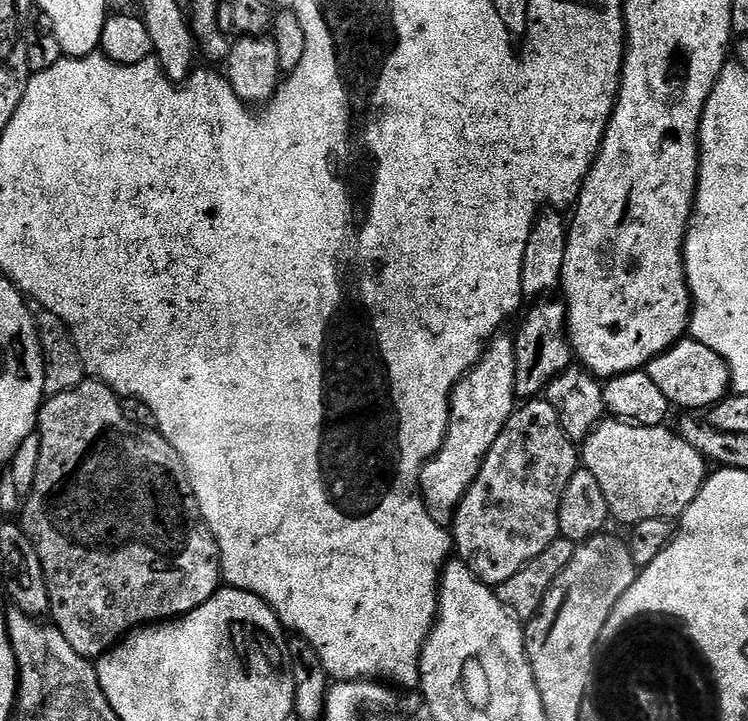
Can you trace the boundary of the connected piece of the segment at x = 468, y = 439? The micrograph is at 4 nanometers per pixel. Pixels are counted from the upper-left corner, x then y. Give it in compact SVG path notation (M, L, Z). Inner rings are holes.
M497 334L488 341L480 361L454 386L446 438L420 469L420 496L430 518L443 528L451 529L454 514L466 490L470 490L474 478L478 478L478 470L482 470L490 446L498 442L498 434L502 434L506 422L518 407L514 378L516 341L511 335L504 335Z

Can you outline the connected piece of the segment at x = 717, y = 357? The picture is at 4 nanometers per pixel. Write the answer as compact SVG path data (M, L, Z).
M685 338L679 340L673 348L668 348L658 358L654 358L646 369L649 378L666 394L669 405L684 410L707 410L713 408L720 400L729 395L732 386L732 372L722 354L710 350L710 346L702 346L702 342Z

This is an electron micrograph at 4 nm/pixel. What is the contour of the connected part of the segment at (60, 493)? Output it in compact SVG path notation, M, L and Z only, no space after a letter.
M86 378L74 390L66 390L57 396L45 399L40 407L38 435L42 454L38 454L38 474L34 474L32 492L22 504L22 527L24 533L34 542L42 570L46 574L46 590L50 590L51 623L78 650L78 654L89 658L99 658L116 647L133 630L146 625L171 620L177 616L187 616L198 606L205 604L221 587L220 551L211 530L200 517L200 507L194 498L186 466L170 446L170 442L156 428L134 426L122 414L121 397L106 387L101 380Z

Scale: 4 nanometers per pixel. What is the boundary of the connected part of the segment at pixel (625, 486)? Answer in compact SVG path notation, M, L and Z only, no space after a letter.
M615 418L601 420L599 426L582 441L582 464L590 470L590 474L594 474L594 478L598 478L598 486L602 486L602 494L606 494L608 515L620 526L647 522L649 518L675 521L684 515L690 502L698 498L710 475L709 461L694 446L690 446L679 431L672 429L671 432L668 426L655 428Z

